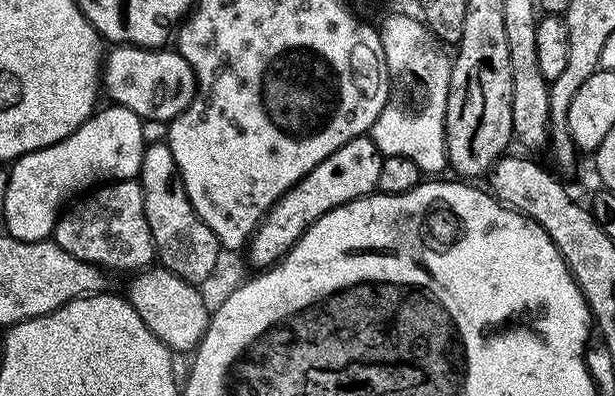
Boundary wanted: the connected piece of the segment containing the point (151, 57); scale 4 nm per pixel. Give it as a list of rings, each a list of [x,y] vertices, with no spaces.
[[[117,45],[113,52],[106,54],[103,59],[103,91],[109,94],[114,104],[131,109],[131,113],[138,115],[142,121],[154,119],[162,125],[168,124],[179,113],[183,113],[191,105],[197,92],[197,78],[193,66],[185,60],[175,49],[146,49]]]

